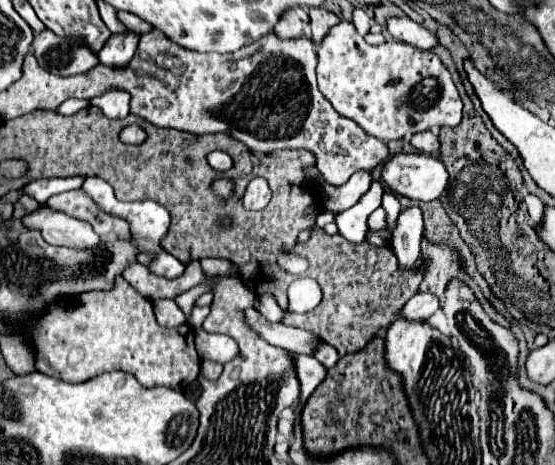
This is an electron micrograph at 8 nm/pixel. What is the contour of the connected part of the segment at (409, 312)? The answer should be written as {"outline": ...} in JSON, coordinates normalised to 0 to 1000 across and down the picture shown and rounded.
{"outline":[[[753,628],[746,641],[739,641],[724,667],[721,680],[732,680],[739,688],[775,684],[793,662],[793,641],[778,628]]]}

